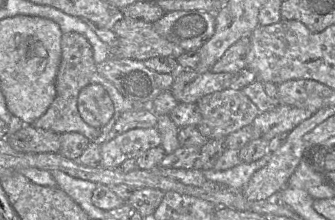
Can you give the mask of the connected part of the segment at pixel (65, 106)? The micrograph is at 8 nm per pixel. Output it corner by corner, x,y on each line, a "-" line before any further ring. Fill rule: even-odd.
76,32
61,36
61,61
55,81
56,95
47,111
31,125
57,134
77,132
89,142
103,144
117,119
127,111
149,108
148,104
124,97
116,87
97,71
89,41

